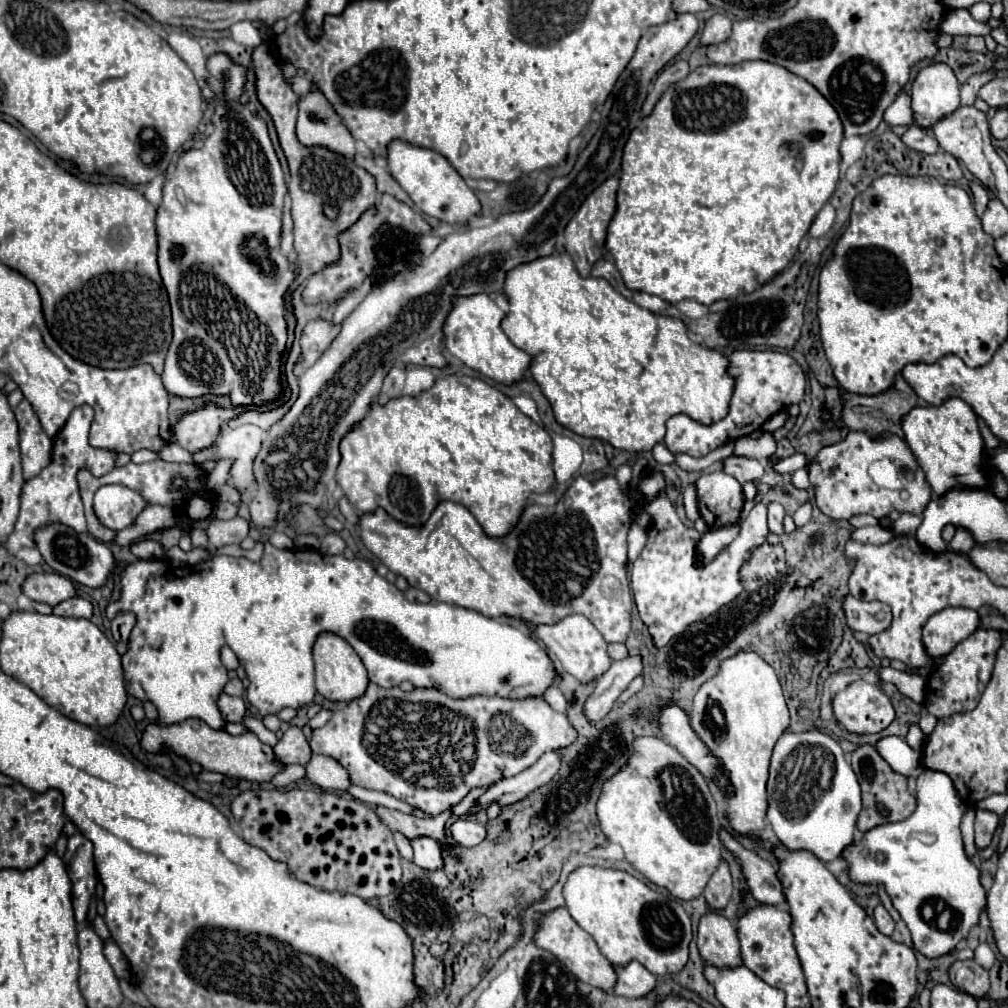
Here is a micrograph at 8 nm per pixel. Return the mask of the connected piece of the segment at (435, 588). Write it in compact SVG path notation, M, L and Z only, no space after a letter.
M659 470L643 472L637 490L623 490L615 476L603 476L589 482L577 476L573 484L553 506L527 504L519 522L501 538L491 538L483 532L471 512L457 504L443 500L431 512L425 524L407 526L383 508L359 516L361 542L381 560L385 566L407 578L409 586L427 592L435 602L447 602L461 608L475 610L483 616L515 616L529 626L553 624L569 614L583 614L593 622L607 642L625 642L631 630L631 604L633 594L627 580L627 530L633 524L631 510L637 510L639 502L649 502L665 490L665 476Z

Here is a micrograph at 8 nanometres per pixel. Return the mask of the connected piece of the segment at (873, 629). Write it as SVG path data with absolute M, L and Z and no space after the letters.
M849 594L843 600L843 612L849 628L855 632L879 634L881 630L889 628L889 622L891 622L889 606L881 602L863 602Z

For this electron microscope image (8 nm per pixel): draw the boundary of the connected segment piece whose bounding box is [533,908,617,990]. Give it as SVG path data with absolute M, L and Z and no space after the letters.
M555 908L551 912L541 914L539 916L539 926L537 926L535 936L533 936L533 942L535 942L537 948L549 950L581 982L585 982L589 986L603 988L603 990L611 990L613 988L613 978L617 978L617 976L613 974L611 962L599 952L595 940L571 918L571 914L567 912L567 908Z

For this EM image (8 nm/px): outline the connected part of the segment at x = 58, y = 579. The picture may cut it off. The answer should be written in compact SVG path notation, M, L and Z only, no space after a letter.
M47 572L29 574L25 578L21 590L31 600L45 602L49 606L55 606L55 604L59 604L67 598L73 598L77 594L73 582L61 574L55 574L55 572L51 572L51 574L47 574Z

